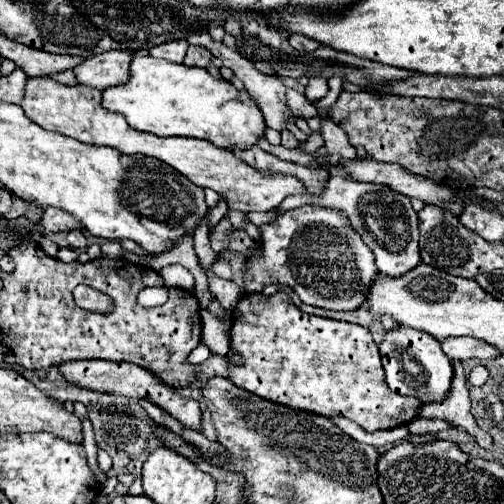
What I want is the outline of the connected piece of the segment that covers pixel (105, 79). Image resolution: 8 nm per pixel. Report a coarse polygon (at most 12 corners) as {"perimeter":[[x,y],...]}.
{"perimeter":[[131,49],[89,57],[73,69],[99,91],[129,81]]}

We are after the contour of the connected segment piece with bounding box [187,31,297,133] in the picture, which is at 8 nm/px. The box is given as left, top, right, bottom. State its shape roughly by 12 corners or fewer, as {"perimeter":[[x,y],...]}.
{"perimeter":[[189,33],[243,81],[267,127],[281,131],[297,117],[279,77],[259,73],[209,33]]}

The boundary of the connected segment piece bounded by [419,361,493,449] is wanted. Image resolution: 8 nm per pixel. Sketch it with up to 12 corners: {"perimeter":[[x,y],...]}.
{"perimeter":[[461,361],[445,401],[423,405],[419,417],[449,419],[465,427],[479,447],[493,439],[469,413],[471,401]]}

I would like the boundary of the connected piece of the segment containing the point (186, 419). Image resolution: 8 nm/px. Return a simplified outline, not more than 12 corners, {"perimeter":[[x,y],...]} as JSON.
{"perimeter":[[61,363],[67,383],[151,401],[201,431],[199,401],[135,363]]}

